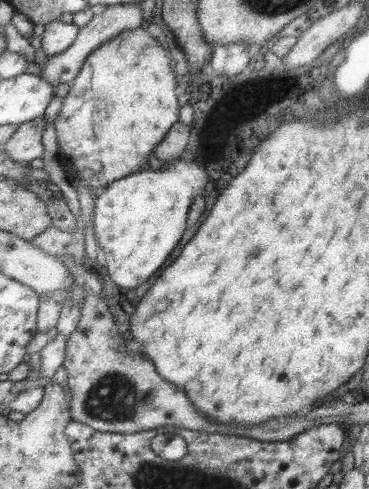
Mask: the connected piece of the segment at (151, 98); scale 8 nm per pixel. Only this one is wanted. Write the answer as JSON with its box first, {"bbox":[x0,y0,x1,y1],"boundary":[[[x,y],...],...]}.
{"bbox":[53,23,181,191],"boundary":[[[148,23],[116,34],[116,38],[106,40],[92,54],[88,54],[78,76],[71,82],[67,96],[63,98],[60,113],[53,121],[59,158],[64,164],[72,166],[71,170],[76,174],[75,182],[85,180],[89,188],[100,191],[114,180],[146,169],[150,154],[181,118],[176,88],[174,62],[166,45]]]}

